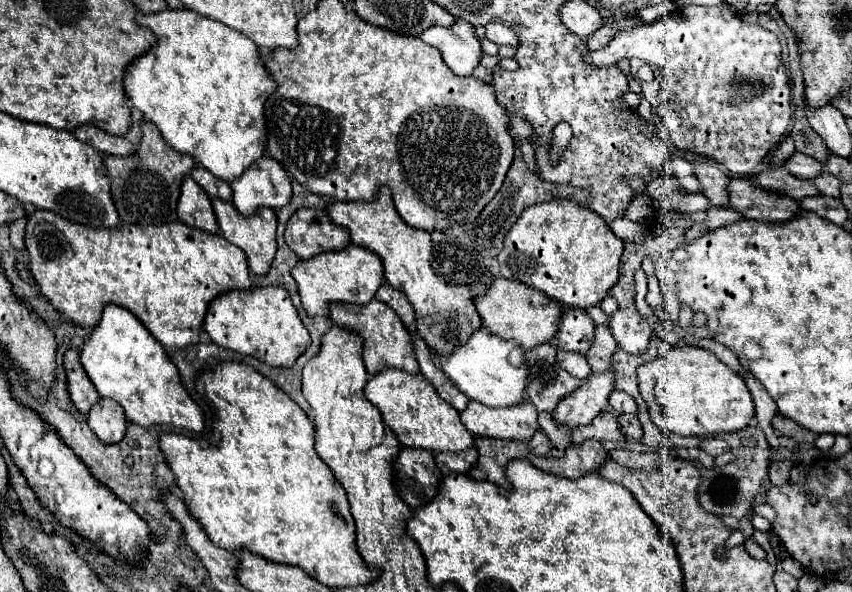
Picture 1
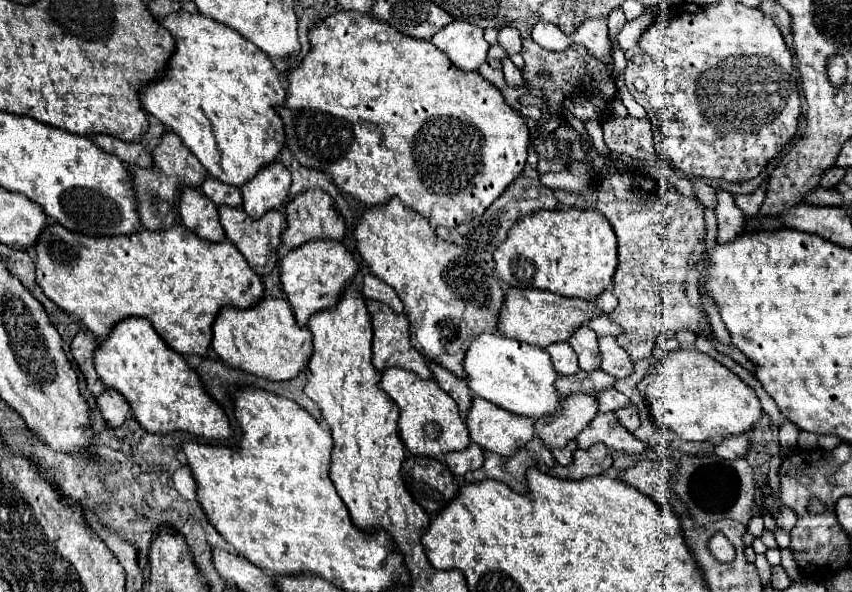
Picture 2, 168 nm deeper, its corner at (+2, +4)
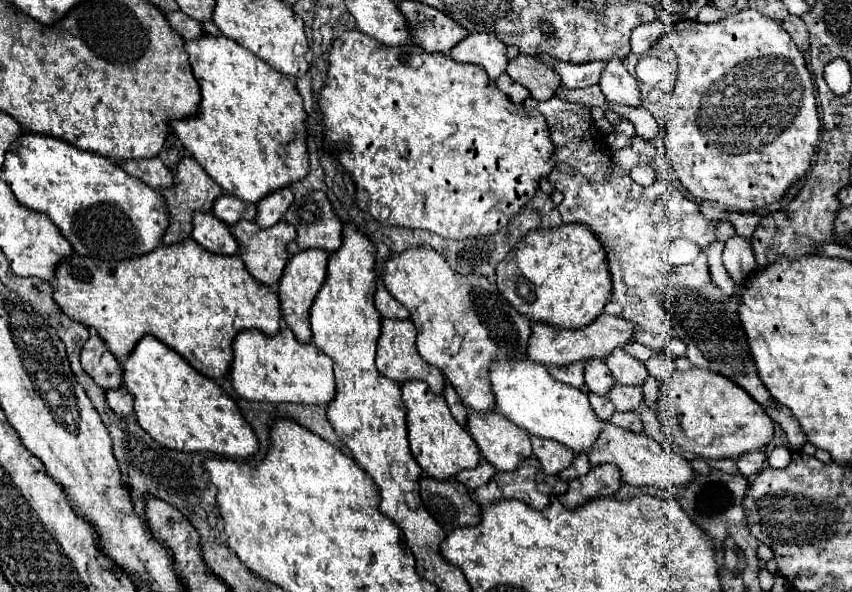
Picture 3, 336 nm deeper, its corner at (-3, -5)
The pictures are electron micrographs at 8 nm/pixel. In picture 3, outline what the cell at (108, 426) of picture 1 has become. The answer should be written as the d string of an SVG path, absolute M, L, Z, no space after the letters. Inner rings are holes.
M120 387L120 389L110 389L106 391L106 399L108 399L108 405L110 409L120 415L120 417L128 417L134 413L134 397L128 393L126 387Z

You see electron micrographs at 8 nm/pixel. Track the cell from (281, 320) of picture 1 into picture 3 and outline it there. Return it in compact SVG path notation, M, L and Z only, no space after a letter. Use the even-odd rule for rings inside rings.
M290 329L280 331L276 337L266 337L260 331L242 331L234 341L234 363L230 369L234 391L248 401L266 403L298 403L298 405L322 405L326 407L336 395L336 381L332 371L332 359L318 351L312 343L298 343Z

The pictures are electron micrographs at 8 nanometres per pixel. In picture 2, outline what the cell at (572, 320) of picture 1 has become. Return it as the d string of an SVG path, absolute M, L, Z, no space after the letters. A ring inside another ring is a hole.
M579 326L579 330L575 330L567 342L577 352L581 370L597 370L599 368L597 334L589 326Z

